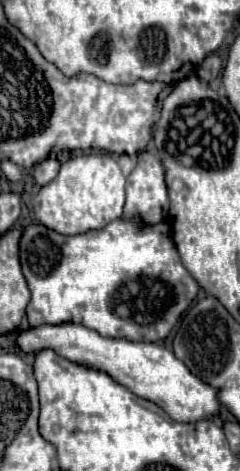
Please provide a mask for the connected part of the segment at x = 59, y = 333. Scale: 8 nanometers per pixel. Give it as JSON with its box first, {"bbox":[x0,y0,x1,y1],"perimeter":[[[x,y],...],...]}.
{"bbox":[17,324,219,422],"perimeter":[[[59,324],[59,326],[39,326],[29,328],[19,334],[17,344],[23,352],[37,352],[41,348],[53,348],[63,358],[107,372],[119,384],[125,384],[133,394],[147,398],[161,406],[177,422],[201,422],[219,414],[219,390],[201,382],[189,368],[175,358],[175,354],[159,344],[151,342],[129,342],[111,340],[99,336],[79,324]]]}

